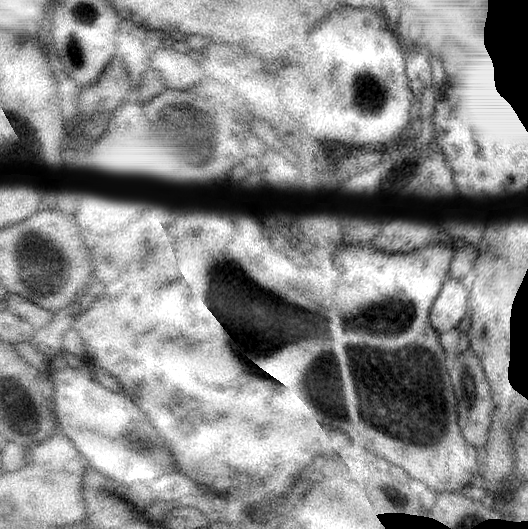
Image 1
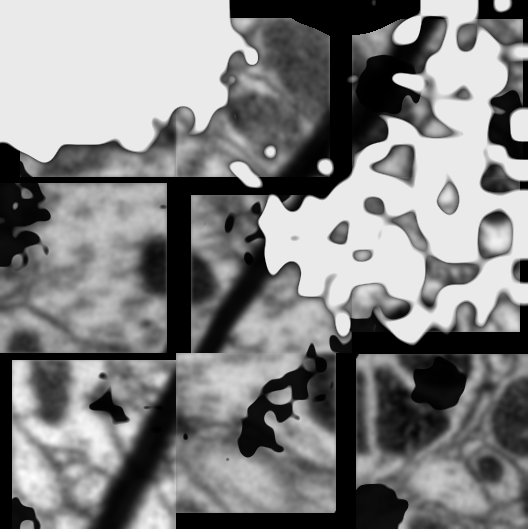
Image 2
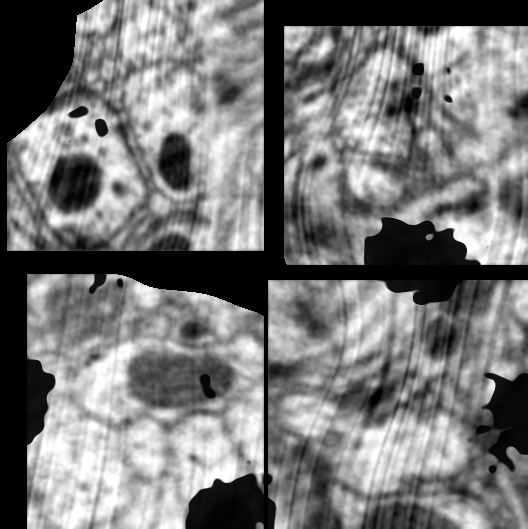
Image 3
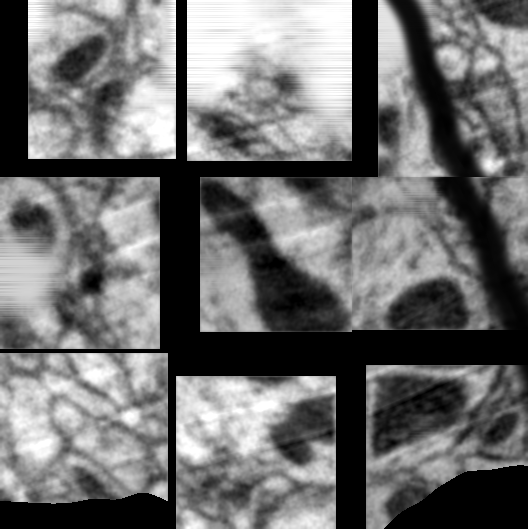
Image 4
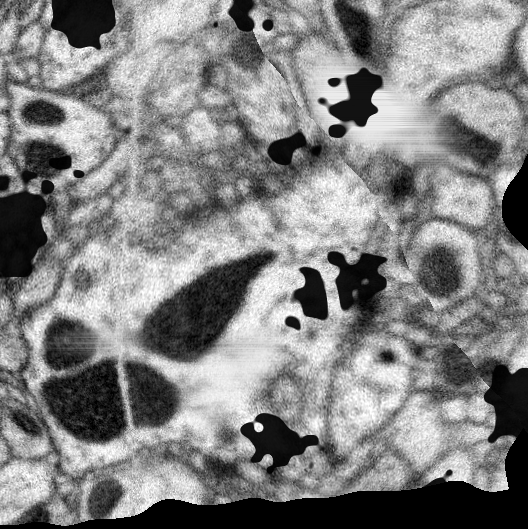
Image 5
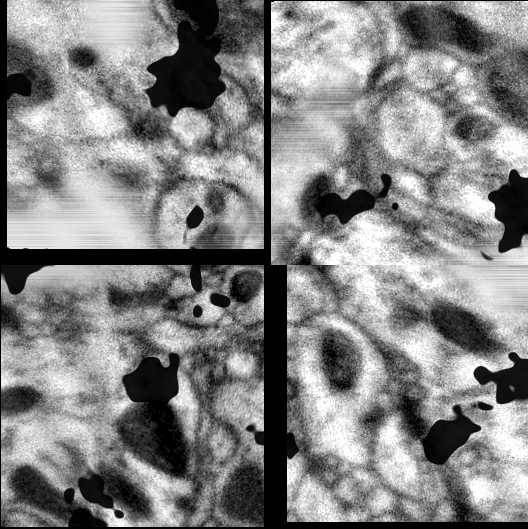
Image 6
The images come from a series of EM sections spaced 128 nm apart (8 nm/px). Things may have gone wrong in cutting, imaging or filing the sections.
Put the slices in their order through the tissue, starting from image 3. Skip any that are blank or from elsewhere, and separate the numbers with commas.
3, 1, 5, 4, 6, 2

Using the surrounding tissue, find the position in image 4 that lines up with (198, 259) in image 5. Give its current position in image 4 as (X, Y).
(316, 249)

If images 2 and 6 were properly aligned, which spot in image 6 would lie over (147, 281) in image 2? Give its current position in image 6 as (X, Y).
(423, 306)

